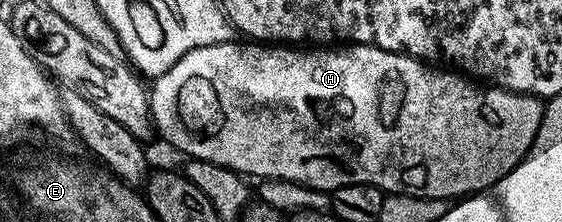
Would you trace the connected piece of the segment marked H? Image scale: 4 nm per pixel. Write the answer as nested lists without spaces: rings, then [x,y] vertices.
[[[258,41],[235,42],[202,47],[181,57],[165,74],[152,82],[155,84],[150,84],[149,104],[154,130],[157,135],[159,131],[160,137],[169,146],[184,151],[192,160],[213,163],[243,177],[256,175],[259,181],[280,180],[303,189],[312,187],[313,190],[324,193],[336,191],[338,187],[367,185],[378,187],[380,191],[392,196],[410,197],[415,201],[471,197],[476,193],[486,192],[483,191],[486,187],[494,188],[499,180],[504,179],[527,156],[543,120],[544,104],[534,96],[504,91],[494,85],[476,85],[470,78],[454,70],[436,69],[420,63],[418,59],[399,55],[396,51],[382,51],[379,47],[362,45],[347,45],[342,49],[292,49],[287,45],[264,45]]]

